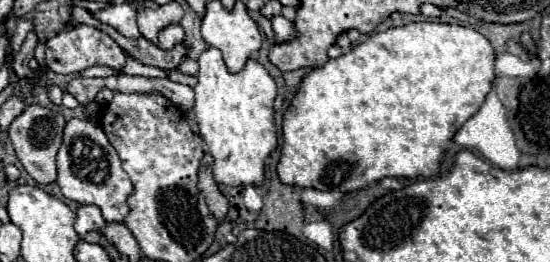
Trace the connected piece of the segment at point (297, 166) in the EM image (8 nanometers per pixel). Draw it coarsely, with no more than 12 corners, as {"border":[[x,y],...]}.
{"border":[[408,22],[302,78],[278,176],[440,172],[494,84],[474,28]]}

